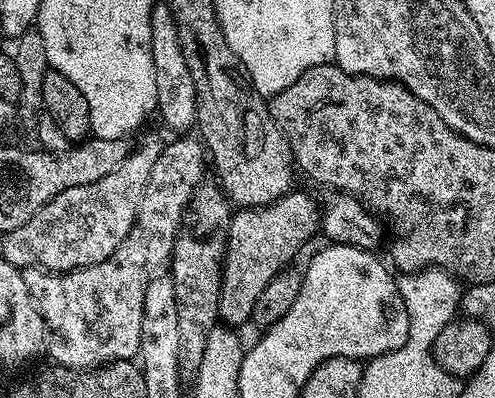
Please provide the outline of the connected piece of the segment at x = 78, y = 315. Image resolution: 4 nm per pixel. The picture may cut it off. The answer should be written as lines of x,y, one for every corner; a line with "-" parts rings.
185,134
180,138
173,138
173,141
166,143
162,147
159,158
155,162
155,166
151,170
151,178
147,182
147,190
143,194
143,202
141,209
137,215
137,220
133,223
133,229
127,234
127,238
123,243
117,246
115,254
111,254
103,262
92,264
86,268
77,268
73,272
46,272
43,268
36,266
24,269
23,275
25,285
31,294
31,298
37,303
37,308
41,312
41,317
45,319
45,326
48,332
47,352
54,356
56,363
63,368
79,368
82,370
92,370
100,368
103,364
113,364
117,360
133,360
141,351
141,335
143,334
143,314
144,314
144,298
147,295
148,284
152,280
158,279
161,267
168,265
173,258
173,247
177,241
179,233
183,228
183,221
186,219
187,213
190,211
193,203
193,195
198,188
202,187
205,176
205,160
207,164
207,149
200,139
193,134

